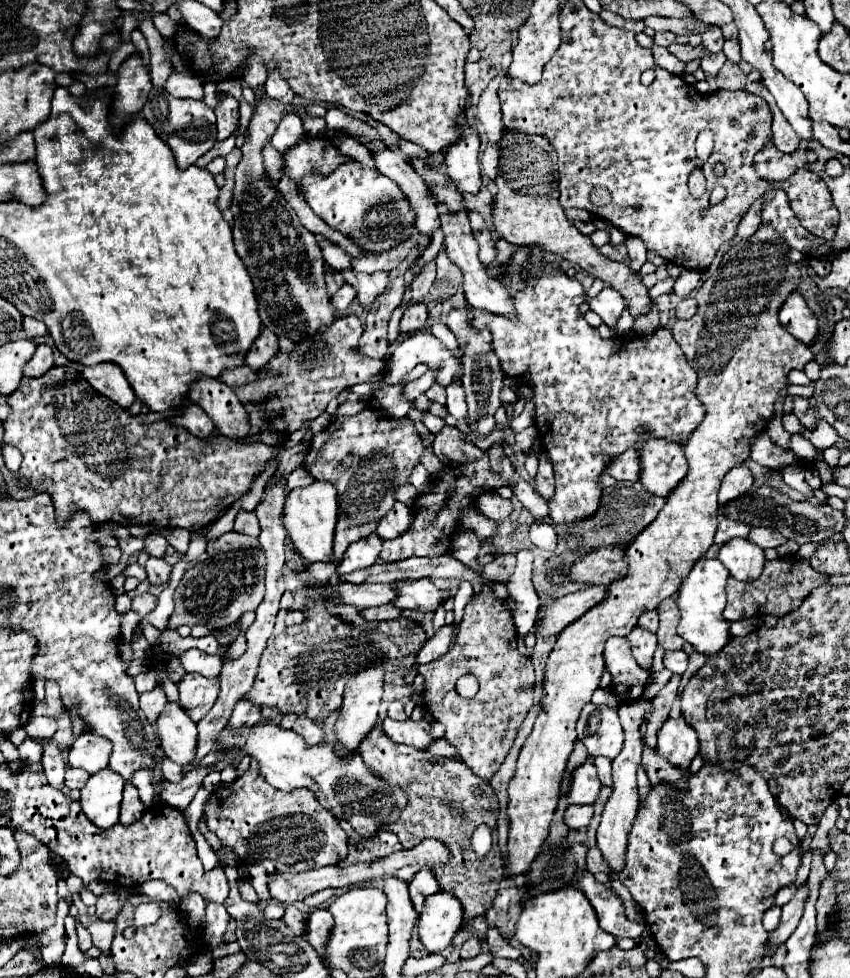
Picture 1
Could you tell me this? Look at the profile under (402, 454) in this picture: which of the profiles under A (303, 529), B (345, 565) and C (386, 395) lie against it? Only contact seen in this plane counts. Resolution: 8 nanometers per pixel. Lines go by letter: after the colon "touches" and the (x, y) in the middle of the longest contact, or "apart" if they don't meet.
A: touches (336, 520)
B: touches (349, 545)
C: touches (387, 416)

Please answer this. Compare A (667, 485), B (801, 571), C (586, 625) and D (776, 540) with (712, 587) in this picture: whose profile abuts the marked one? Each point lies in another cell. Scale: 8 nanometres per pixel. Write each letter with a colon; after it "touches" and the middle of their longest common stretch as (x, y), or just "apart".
A: apart
B: touches (726, 601)
C: touches (687, 575)
D: apart

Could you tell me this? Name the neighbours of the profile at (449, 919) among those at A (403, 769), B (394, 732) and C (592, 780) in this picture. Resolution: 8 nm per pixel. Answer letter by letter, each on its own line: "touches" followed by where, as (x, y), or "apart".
A: touches (458, 899)
B: apart
C: apart

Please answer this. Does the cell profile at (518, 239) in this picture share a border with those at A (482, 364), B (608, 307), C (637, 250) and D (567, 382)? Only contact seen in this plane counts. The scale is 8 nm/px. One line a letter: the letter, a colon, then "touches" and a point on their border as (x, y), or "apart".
A: apart
B: touches (619, 294)
C: touches (632, 269)
D: touches (532, 245)

